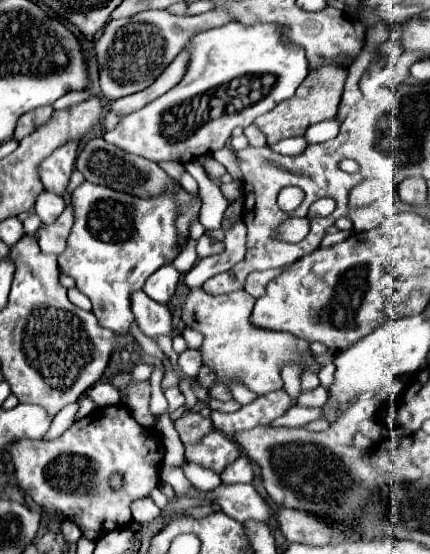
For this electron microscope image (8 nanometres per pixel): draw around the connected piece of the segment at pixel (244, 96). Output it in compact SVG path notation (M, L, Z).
M227 23L223 27L215 27L195 35L195 39L191 39L191 43L187 45L187 49L191 51L191 59L189 71L183 81L153 103L123 117L123 121L113 131L107 131L103 139L127 153L145 157L149 161L189 163L191 159L197 159L201 155L215 153L227 143L235 127L249 127L255 117L289 99L307 77L309 63L305 51L301 45L287 41L285 31L287 29L277 23Z

